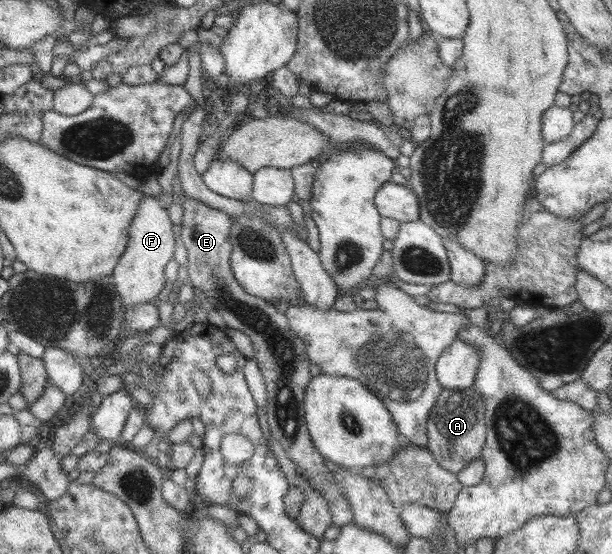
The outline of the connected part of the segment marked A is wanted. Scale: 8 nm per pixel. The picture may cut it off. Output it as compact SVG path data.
M472 387L460 390L441 388L426 422L427 440L424 445L434 461L450 473L458 473L468 462L478 458L485 442L484 405L480 394Z

